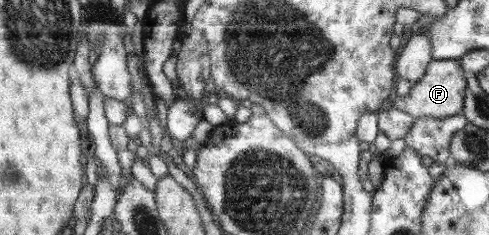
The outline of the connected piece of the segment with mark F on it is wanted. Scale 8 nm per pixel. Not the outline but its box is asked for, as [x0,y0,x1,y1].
[393,59,466,118]

